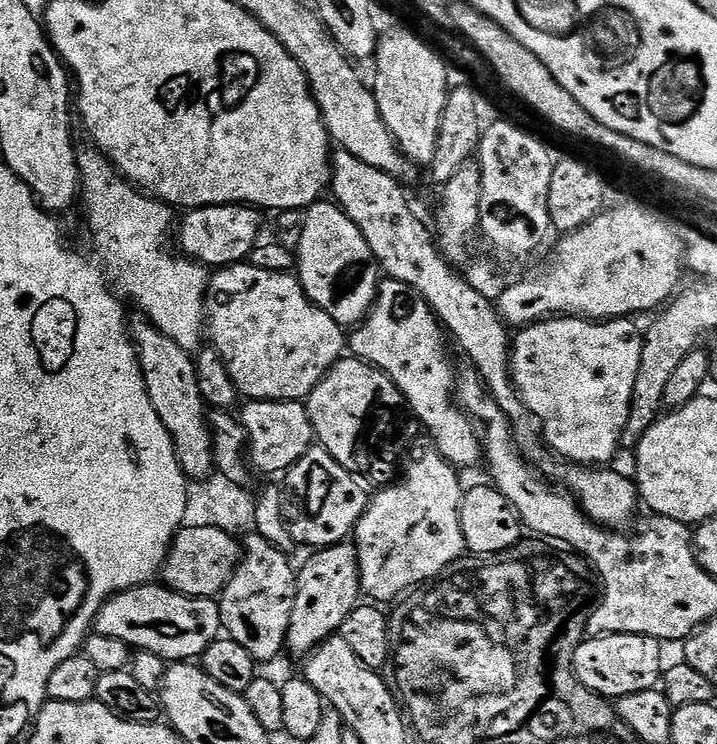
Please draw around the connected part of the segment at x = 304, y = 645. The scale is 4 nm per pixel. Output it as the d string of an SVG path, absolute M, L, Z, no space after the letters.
M355 543L330 544L309 556L312 557L298 568L294 614L290 614L286 645L287 651L292 651L299 658L307 657L319 644L337 635L342 622L346 622L346 618L358 607L362 596Z

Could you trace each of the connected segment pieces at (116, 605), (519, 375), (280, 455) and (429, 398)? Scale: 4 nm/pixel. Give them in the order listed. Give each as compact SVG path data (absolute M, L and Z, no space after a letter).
M160 582L139 584L103 604L94 632L121 639L132 650L158 654L166 662L192 662L221 635L220 605L206 596L183 596Z
M561 314L555 318L542 320L539 324L521 327L517 331L520 332L517 336L515 333L514 343L510 348L512 353L512 381L516 383L516 389L519 390L524 404L532 411L533 416L536 417L543 439L546 441L549 449L565 461L589 466L608 466L613 463L612 459L615 458L616 451L621 451L620 439L630 418L632 395L634 394L634 378L638 374L638 362L642 358L642 346L644 345L641 329L639 327L636 329L632 323L633 321L628 318L598 321L571 314Z
M248 400L238 419L248 435L247 459L260 472L283 474L314 446L314 433L307 407L298 400Z
M384 278L376 292L376 303L372 305L372 311L364 323L351 333L350 352L353 357L379 368L395 382L398 390L402 390L402 394L408 399L413 417L422 425L423 431L425 428L432 435L432 440L436 443L433 444L435 451L441 452L450 465L465 470L471 464L481 463L482 440L478 435L477 425L465 415L454 399L458 372L455 367L452 369L447 343L449 341L446 339L445 329L432 313L431 306L422 298L422 294L418 294L418 290L414 290L411 284Z

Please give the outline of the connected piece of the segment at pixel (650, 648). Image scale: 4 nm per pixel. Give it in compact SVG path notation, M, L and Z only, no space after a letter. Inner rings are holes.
M617 632L586 638L572 659L572 669L582 686L605 698L619 698L626 694L638 694L638 690L650 690L661 683L662 673L658 662L660 641L638 634Z

